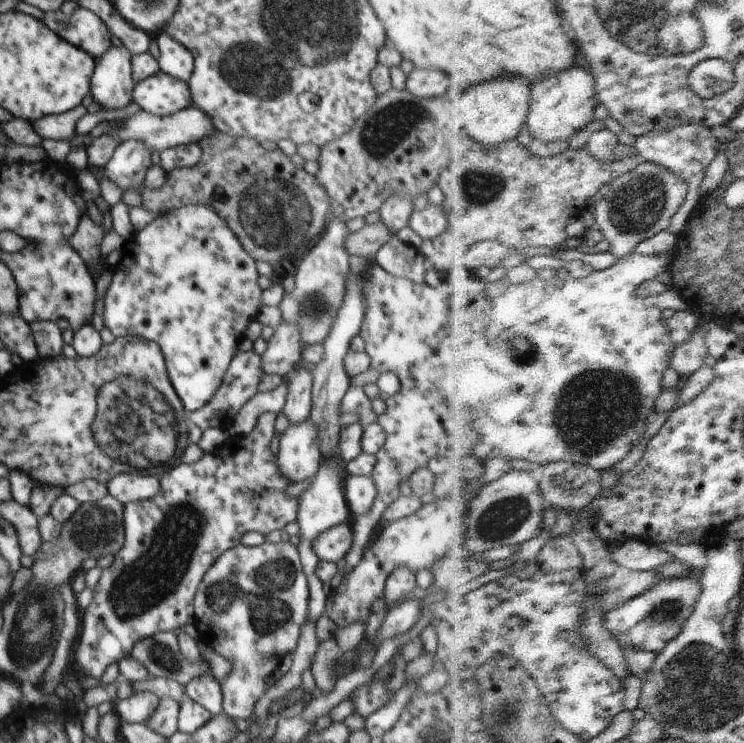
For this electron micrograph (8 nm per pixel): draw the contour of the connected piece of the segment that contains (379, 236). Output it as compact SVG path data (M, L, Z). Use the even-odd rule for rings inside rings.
M378 221L375 224L365 224L360 230L351 233L346 242L344 250L349 256L372 256L386 244L393 234L386 228L386 224Z

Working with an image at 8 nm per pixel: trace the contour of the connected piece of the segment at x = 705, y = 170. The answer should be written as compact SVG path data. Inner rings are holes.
M691 124L680 126L674 130L654 130L649 135L637 137L635 142L638 153L641 155L640 160L643 163L652 161L670 168L672 172L677 173L686 183L690 185L689 199L686 200L685 206L677 214L671 229L681 236L688 229L689 223L692 222L693 215L696 214L703 197L700 188L708 178L709 170L713 167L714 162L722 157L723 145L720 140L714 136L711 128L706 128L703 124Z

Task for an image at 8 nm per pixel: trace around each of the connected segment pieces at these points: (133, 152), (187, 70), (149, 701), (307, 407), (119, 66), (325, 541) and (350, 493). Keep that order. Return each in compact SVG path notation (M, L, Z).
M140 140L120 143L112 160L104 165L104 176L114 182L122 192L136 190L144 182L146 171L152 164L152 152Z
M165 32L157 35L156 39L160 50L160 56L157 60L160 71L187 82L194 72L194 56L190 54L190 50L184 48L180 42L170 38Z
M150 691L132 694L130 698L119 699L114 704L114 712L124 723L146 725L150 714L158 708L159 698Z
M294 368L288 376L288 396L281 412L288 419L289 424L300 424L308 420L311 414L313 375L308 368Z
M111 45L98 60L95 60L95 64L89 92L94 102L104 110L128 106L132 102L132 90L136 86L128 49Z
M342 523L318 534L312 544L312 550L320 561L338 564L350 550L352 543L352 530L346 523Z
M348 475L343 482L345 499L354 516L370 512L376 500L377 488L370 476Z

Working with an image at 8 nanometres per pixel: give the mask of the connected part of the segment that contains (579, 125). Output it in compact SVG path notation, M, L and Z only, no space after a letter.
M580 63L556 78L542 80L533 86L533 107L527 122L527 127L535 138L544 142L557 143L569 140L576 132L598 119L598 107L602 102L598 100L600 93L597 88L597 77L588 68L582 68Z

